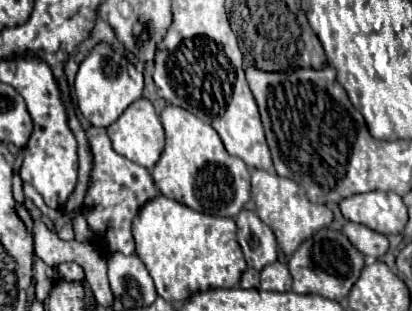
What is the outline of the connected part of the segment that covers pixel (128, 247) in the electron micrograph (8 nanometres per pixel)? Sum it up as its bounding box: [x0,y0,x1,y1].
[84,127,158,253]

